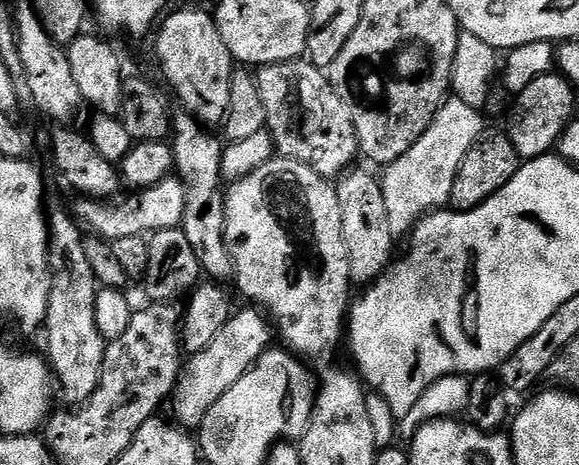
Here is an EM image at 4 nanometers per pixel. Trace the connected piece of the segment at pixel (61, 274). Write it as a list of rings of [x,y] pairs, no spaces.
[[[54,203],[51,207],[49,204],[45,212],[48,232],[46,249],[48,290],[44,324],[44,332],[46,331],[44,355],[50,364],[53,378],[60,388],[60,395],[63,395],[70,405],[81,405],[88,401],[88,397],[92,397],[92,393],[96,393],[108,342],[100,333],[94,316],[100,284],[98,278],[92,273],[92,265],[88,265],[86,239],[84,234],[82,235],[83,228],[72,214],[71,208],[69,211],[64,204]]]

